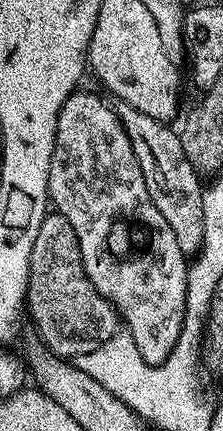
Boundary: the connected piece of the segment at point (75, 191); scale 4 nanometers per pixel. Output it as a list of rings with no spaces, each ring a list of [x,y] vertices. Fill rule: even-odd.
[[[83,89],[75,90],[61,105],[61,113],[57,117],[57,133],[55,134],[55,144],[53,145],[53,157],[49,165],[47,174],[47,193],[54,210],[73,225],[73,233],[77,233],[77,245],[81,249],[81,261],[93,289],[101,293],[115,307],[119,314],[122,326],[127,327],[130,342],[141,353],[141,357],[147,363],[163,363],[169,353],[173,353],[173,345],[177,345],[177,337],[181,337],[181,329],[185,321],[185,297],[187,296],[187,268],[189,266],[188,256],[181,253],[181,248],[177,245],[177,237],[173,229],[169,229],[169,224],[165,217],[161,217],[161,212],[157,210],[157,205],[153,205],[153,197],[149,197],[149,189],[145,189],[145,177],[141,177],[141,165],[137,165],[137,157],[133,153],[133,145],[129,137],[123,132],[121,121],[117,117],[114,106],[106,103],[99,95],[86,95]]]

